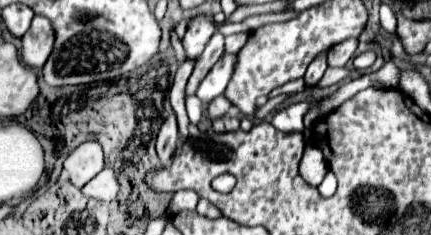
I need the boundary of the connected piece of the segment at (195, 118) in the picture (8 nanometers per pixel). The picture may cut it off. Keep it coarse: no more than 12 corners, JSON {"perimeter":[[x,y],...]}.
{"perimeter":[[196,96],[186,98],[190,124],[202,120],[202,102]]}

